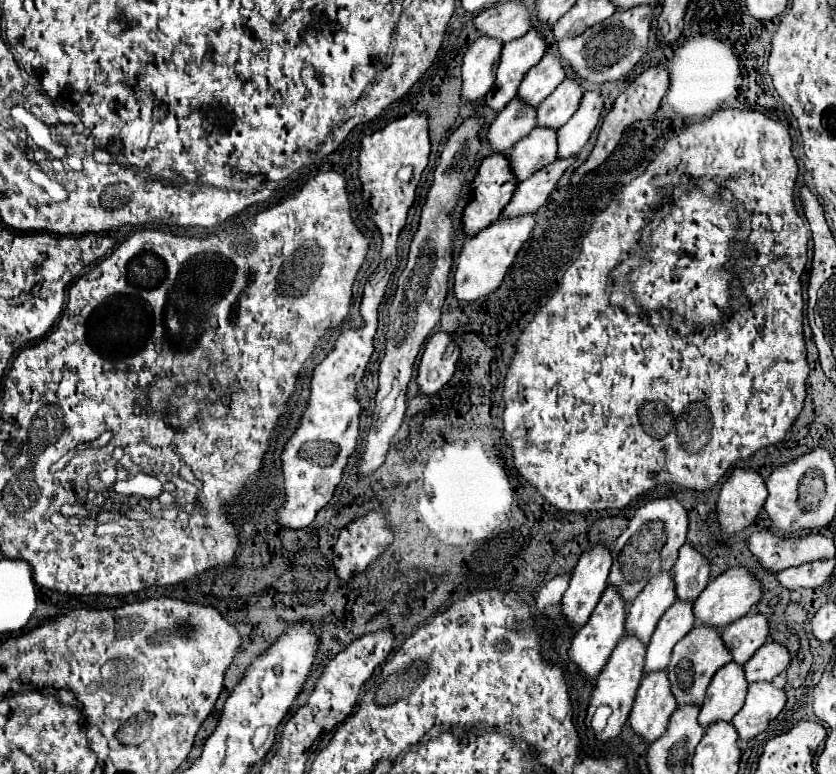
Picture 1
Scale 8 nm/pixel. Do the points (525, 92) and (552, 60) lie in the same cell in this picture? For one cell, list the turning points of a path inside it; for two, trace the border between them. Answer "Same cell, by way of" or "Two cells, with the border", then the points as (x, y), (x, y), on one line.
Same cell, by way of (540, 75)

